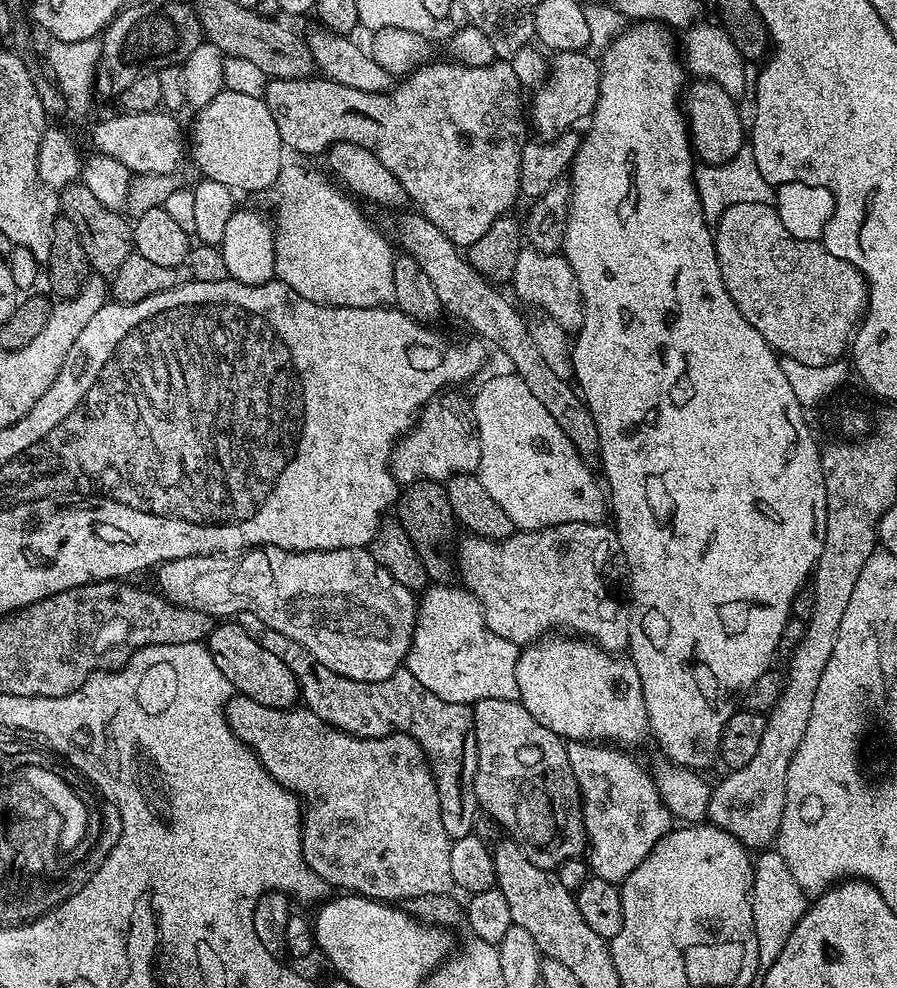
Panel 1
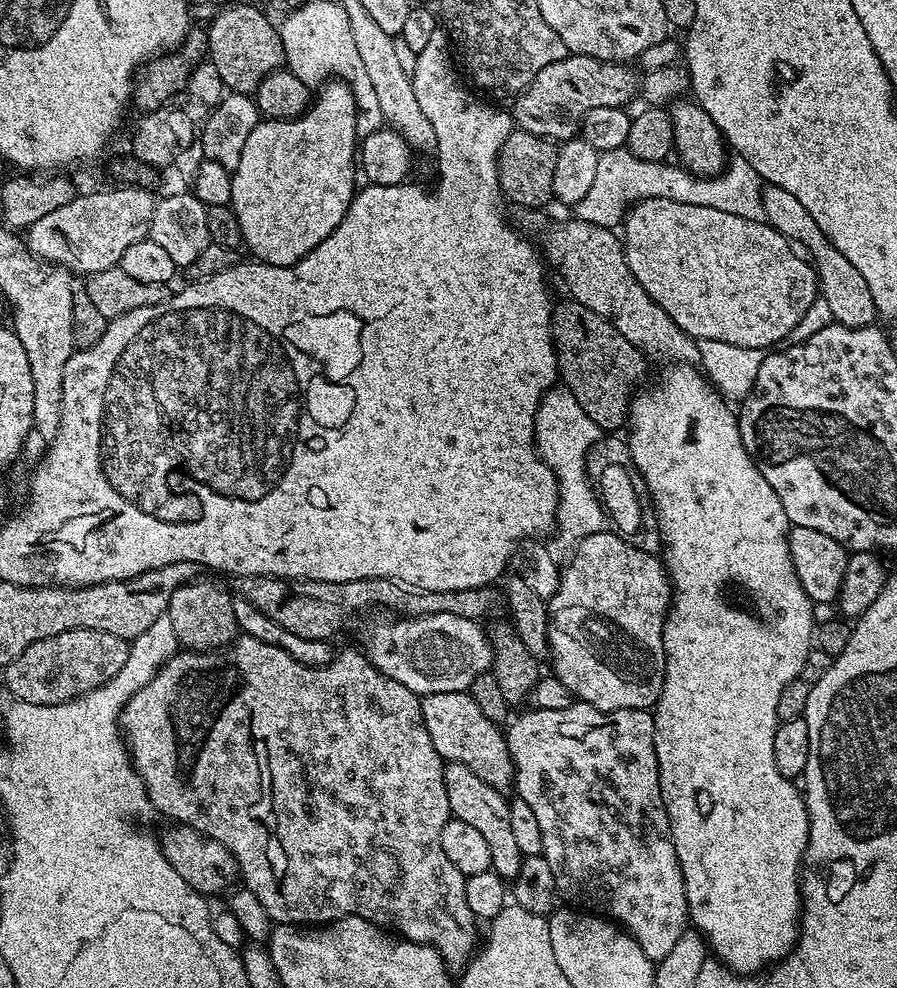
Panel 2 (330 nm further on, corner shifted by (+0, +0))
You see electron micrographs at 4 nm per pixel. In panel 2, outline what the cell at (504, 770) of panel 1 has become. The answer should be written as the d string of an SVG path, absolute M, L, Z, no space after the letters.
M469 691L430 694L420 701L420 710L434 750L450 764L461 764L478 774L486 786L507 793L513 787L516 771L510 758L507 735L501 725L486 718Z

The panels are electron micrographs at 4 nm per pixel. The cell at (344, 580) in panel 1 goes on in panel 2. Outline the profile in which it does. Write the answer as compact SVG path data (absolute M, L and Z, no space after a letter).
M430 614L411 618L384 618L368 632L362 651L377 670L394 678L394 682L402 682L406 690L423 698L430 694L443 692L467 692L479 675L489 671L492 666L492 643L488 634L479 623L470 618L458 618L458 614Z

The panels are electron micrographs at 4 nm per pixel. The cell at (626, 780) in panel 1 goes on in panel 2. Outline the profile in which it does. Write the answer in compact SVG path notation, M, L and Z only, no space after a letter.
M574 702L562 710L546 710L533 707L532 712L524 712L509 728L506 728L508 749L512 765L516 771L514 777L514 792L522 802L530 805L534 815L538 818L538 827L542 829L542 854L550 864L553 874L553 889L558 893L561 901L567 902L577 910L589 914L603 916L620 925L624 931L630 933L642 946L642 954L653 962L658 962L670 954L678 938L686 931L688 918L688 899L684 893L682 870L678 866L678 854L674 854L674 842L670 834L666 806L662 802L660 789L660 775L658 774L658 754L654 746L654 722L651 711L635 708L634 710L614 710L603 712L594 706L583 702Z

